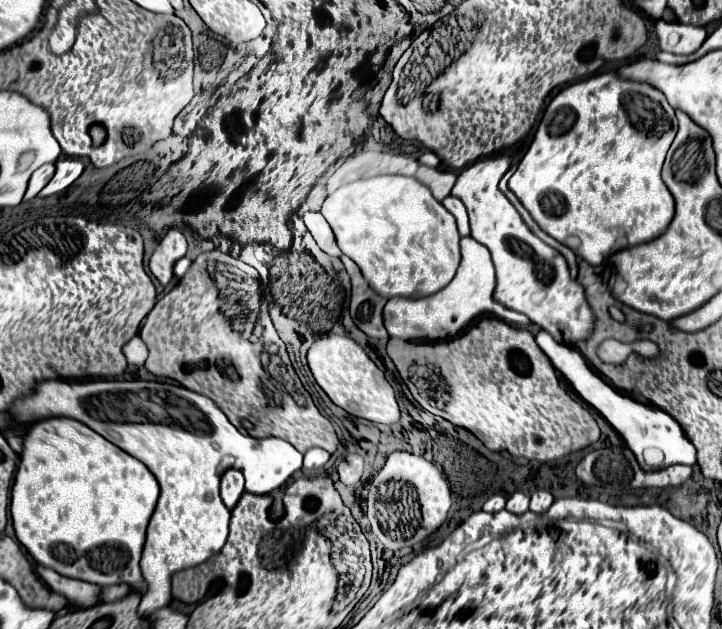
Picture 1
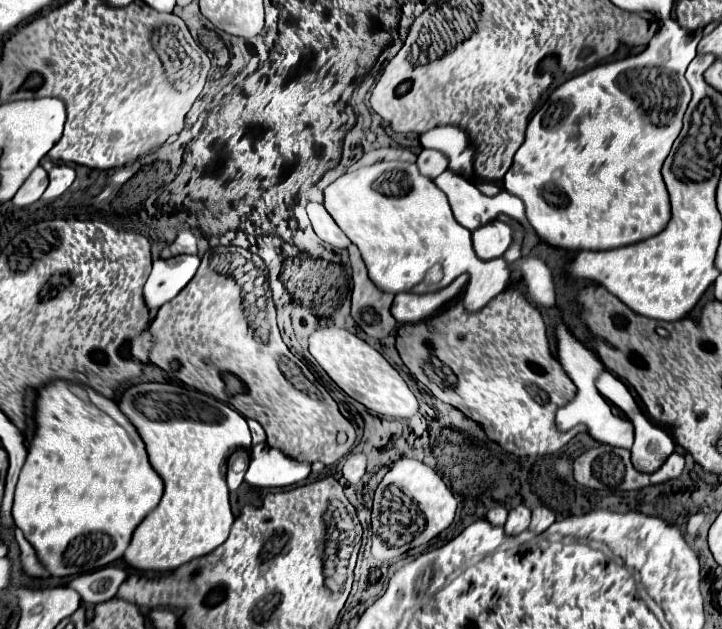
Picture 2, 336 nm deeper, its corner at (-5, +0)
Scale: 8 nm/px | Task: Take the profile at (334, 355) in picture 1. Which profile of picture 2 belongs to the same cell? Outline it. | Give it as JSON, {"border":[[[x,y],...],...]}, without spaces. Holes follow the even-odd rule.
{"border":[[[321,327],[309,337],[309,353],[325,369],[325,373],[349,397],[365,405],[369,411],[395,419],[409,419],[417,413],[417,397],[411,393],[403,377],[387,363],[387,359],[357,335],[339,327]]]}

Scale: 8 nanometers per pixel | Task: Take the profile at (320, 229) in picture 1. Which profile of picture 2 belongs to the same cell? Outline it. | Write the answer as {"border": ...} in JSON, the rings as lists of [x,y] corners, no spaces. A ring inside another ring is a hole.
{"border":[[[309,203],[307,205],[307,215],[311,219],[313,231],[317,233],[317,237],[333,247],[345,249],[351,245],[351,241],[347,239],[347,235],[337,227],[337,223],[331,219],[331,215],[325,211],[325,207],[321,203]]]}

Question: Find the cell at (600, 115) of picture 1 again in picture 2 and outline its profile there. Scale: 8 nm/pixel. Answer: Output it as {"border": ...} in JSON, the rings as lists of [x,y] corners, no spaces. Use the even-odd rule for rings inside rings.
{"border":[[[667,19],[663,23],[663,27],[655,33],[655,37],[649,41],[649,45],[643,53],[621,59],[621,61],[603,63],[603,65],[597,65],[597,67],[593,67],[585,73],[579,73],[579,75],[571,77],[563,85],[559,85],[547,97],[547,101],[535,111],[535,115],[531,117],[531,121],[527,125],[525,143],[515,153],[515,161],[513,161],[511,169],[507,171],[507,175],[503,179],[503,187],[509,193],[521,197],[521,201],[525,203],[525,209],[527,209],[527,219],[543,241],[547,241],[553,247],[563,247],[567,251],[583,251],[583,249],[605,251],[605,249],[637,243],[637,241],[647,239],[651,235],[657,235],[659,231],[665,229],[667,221],[671,219],[671,209],[669,209],[669,195],[667,195],[667,189],[665,189],[665,183],[663,183],[663,177],[661,177],[661,165],[663,165],[665,157],[669,155],[673,141],[677,139],[677,135],[681,131],[681,121],[683,121],[685,109],[691,101],[691,87],[685,81],[685,69],[695,59],[695,55],[697,55],[695,49],[697,49],[697,43],[701,41],[701,37],[703,37],[703,33],[699,29],[697,31],[687,31],[687,29],[679,27],[677,21]]]}

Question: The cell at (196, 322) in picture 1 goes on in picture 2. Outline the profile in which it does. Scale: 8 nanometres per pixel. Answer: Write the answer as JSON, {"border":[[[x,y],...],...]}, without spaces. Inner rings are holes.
{"border":[[[241,247],[205,251],[201,267],[189,285],[173,301],[165,303],[153,319],[155,345],[149,361],[173,373],[185,385],[231,403],[243,417],[259,421],[267,433],[267,443],[285,455],[333,465],[349,453],[355,441],[355,427],[339,413],[331,397],[319,401],[295,389],[279,371],[277,357],[253,337],[245,319],[243,285],[255,277],[251,275],[255,271],[261,271],[263,277],[263,267],[257,255]]]}

